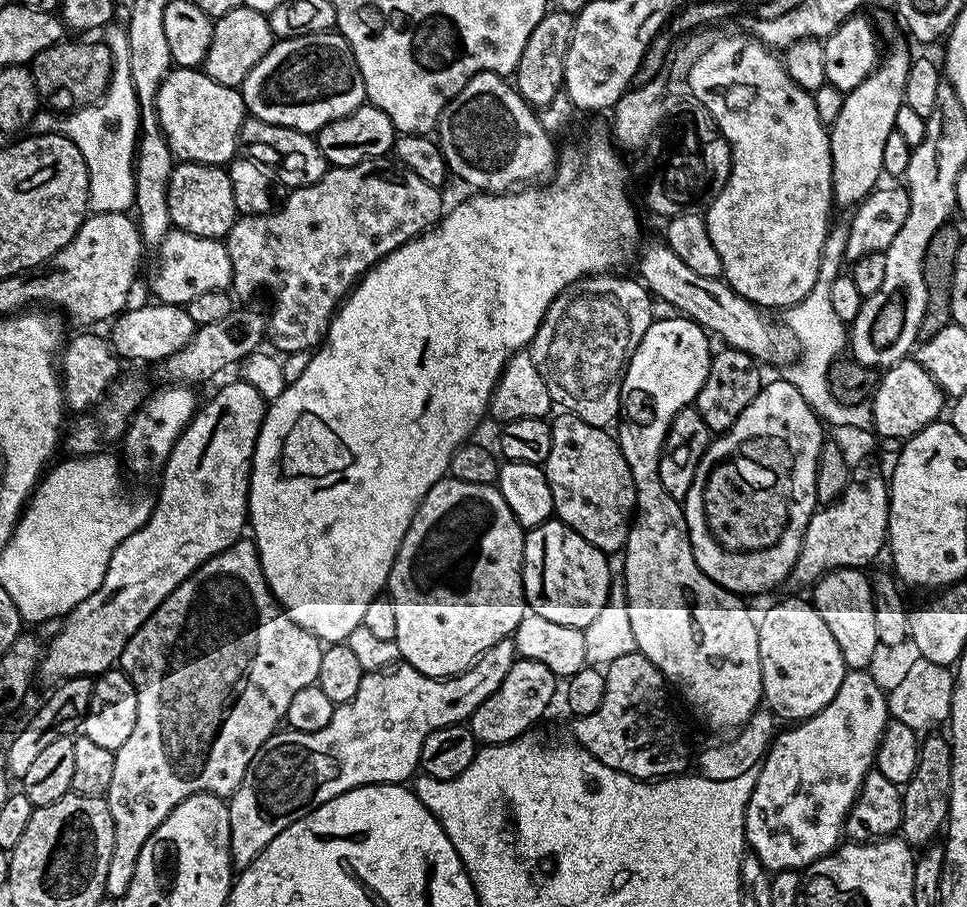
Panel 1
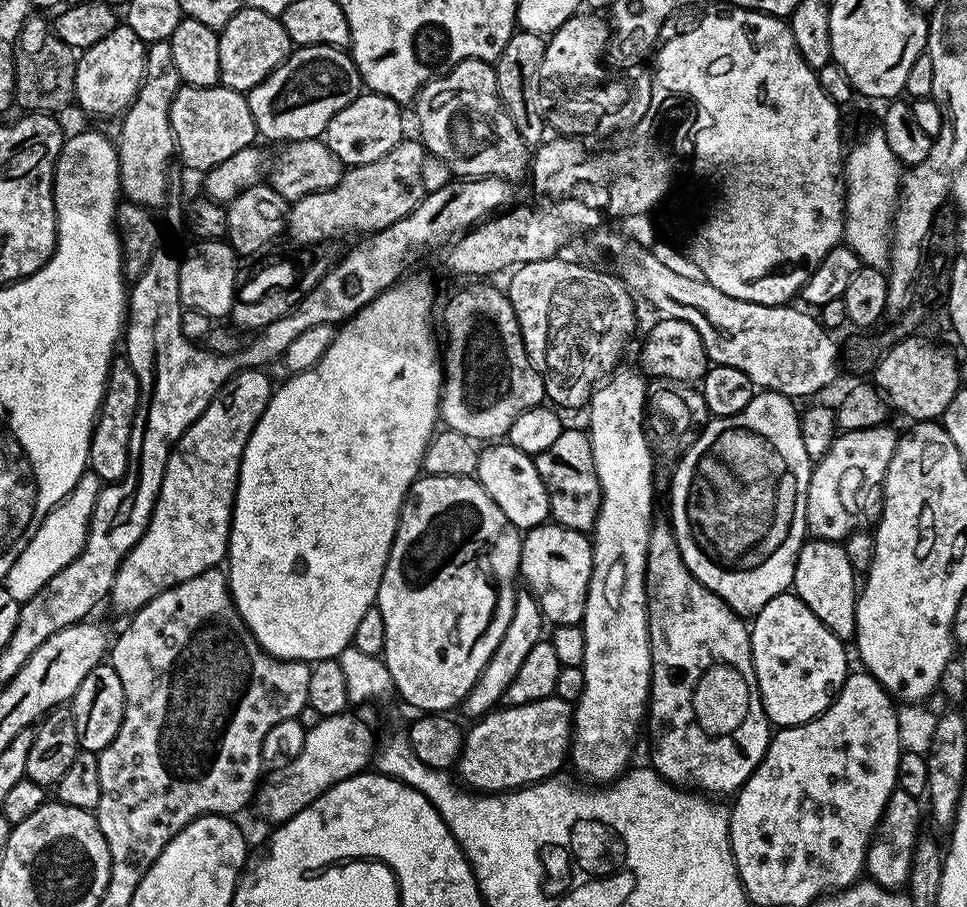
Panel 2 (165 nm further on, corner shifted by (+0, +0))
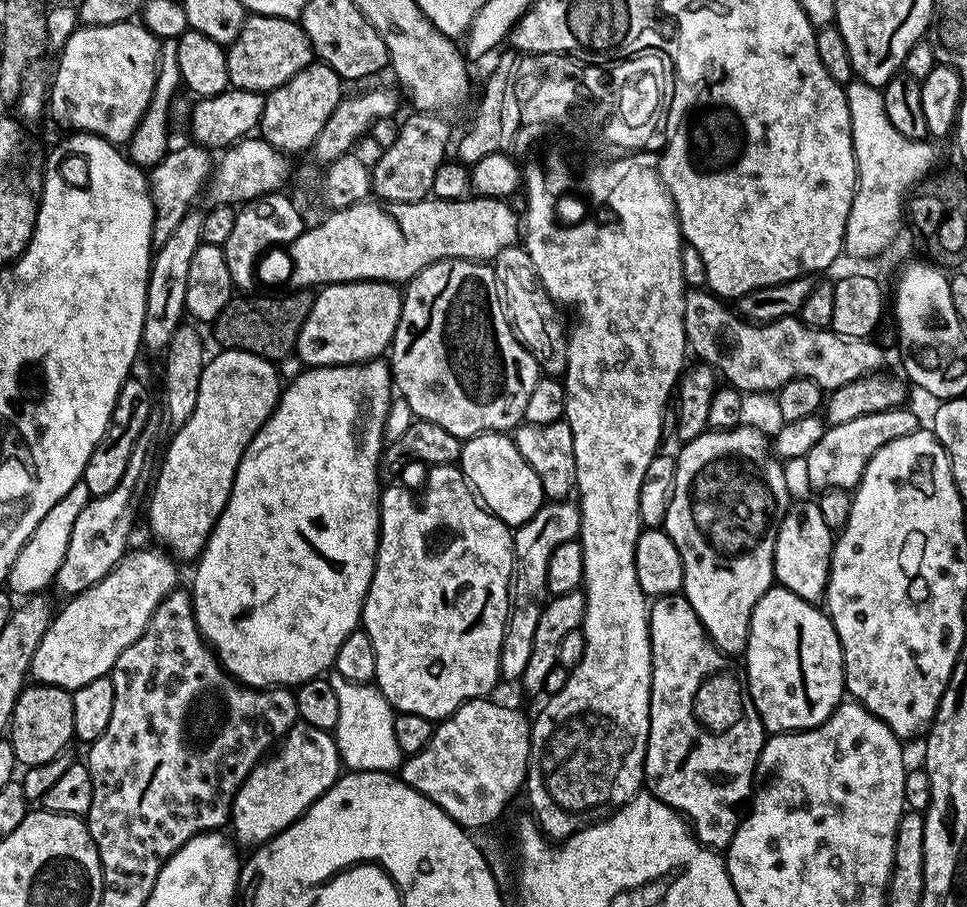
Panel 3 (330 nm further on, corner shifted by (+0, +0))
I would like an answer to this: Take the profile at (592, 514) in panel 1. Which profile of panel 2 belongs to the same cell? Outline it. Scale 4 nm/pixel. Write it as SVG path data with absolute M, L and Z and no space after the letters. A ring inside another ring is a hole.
M572 426L565 427L564 432L558 434L554 446L550 446L550 450L542 450L542 454L538 454L534 459L538 474L546 486L551 519L567 528L585 534L591 533L600 509L600 487L587 431L579 432Z

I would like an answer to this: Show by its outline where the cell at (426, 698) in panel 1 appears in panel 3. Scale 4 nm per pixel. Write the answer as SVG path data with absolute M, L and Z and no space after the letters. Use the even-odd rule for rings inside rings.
M568 500L545 502L530 522L521 524L514 532L514 579L510 584L510 611L504 628L504 641L500 651L500 675L506 681L519 681L534 647L534 633L538 618L548 605L550 593L546 582L546 566L550 566L550 554L562 546L562 542L575 540L580 535L580 509Z

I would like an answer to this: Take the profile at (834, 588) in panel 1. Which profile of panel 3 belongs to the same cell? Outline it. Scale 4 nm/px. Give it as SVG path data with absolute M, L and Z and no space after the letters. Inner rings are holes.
M793 503L782 518L774 548L774 580L777 585L809 602L825 599L828 590L828 575L832 565L834 530L826 526L819 503Z

